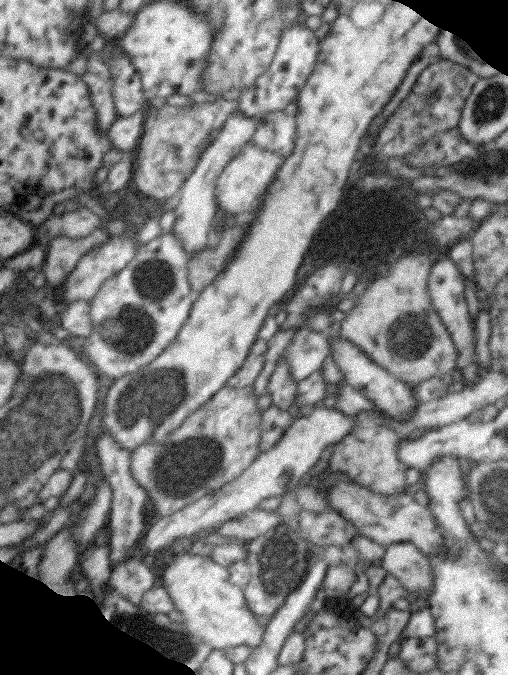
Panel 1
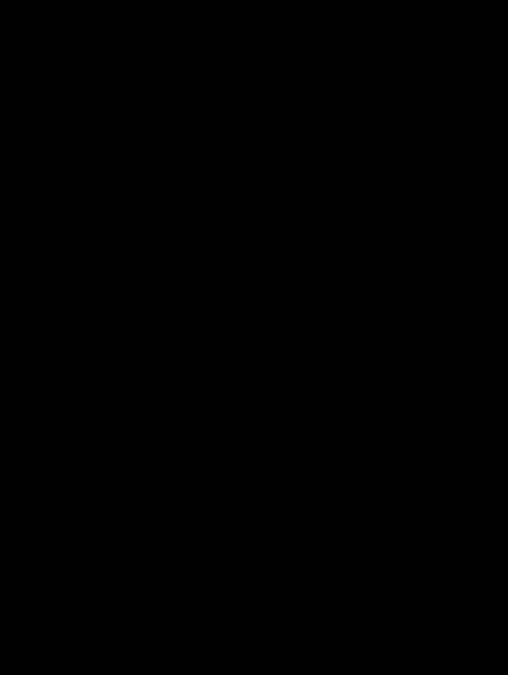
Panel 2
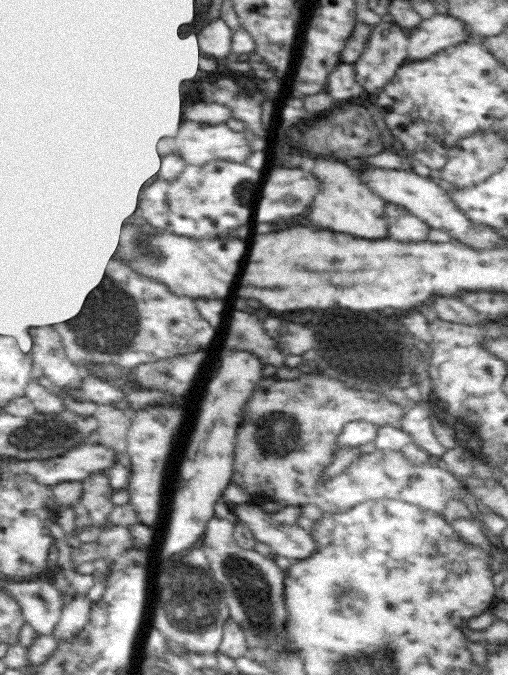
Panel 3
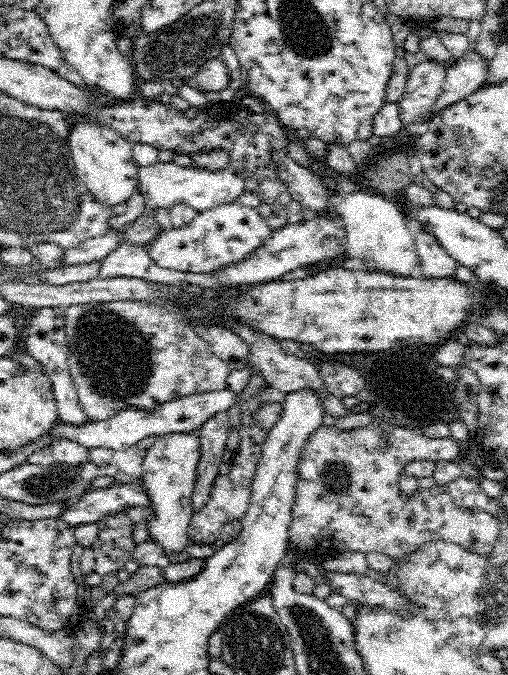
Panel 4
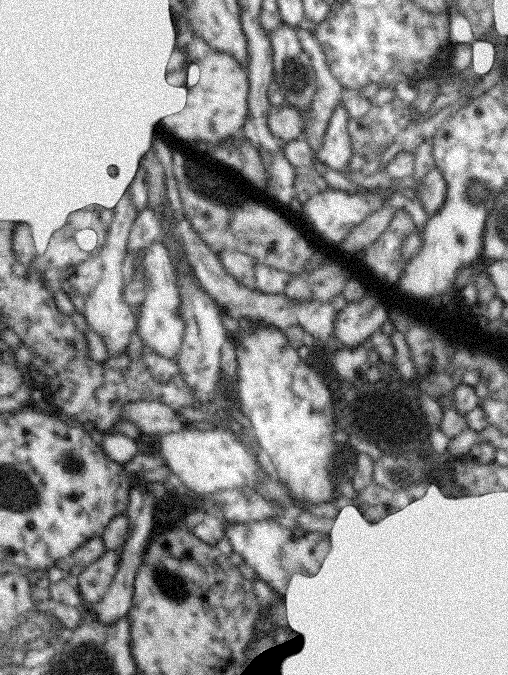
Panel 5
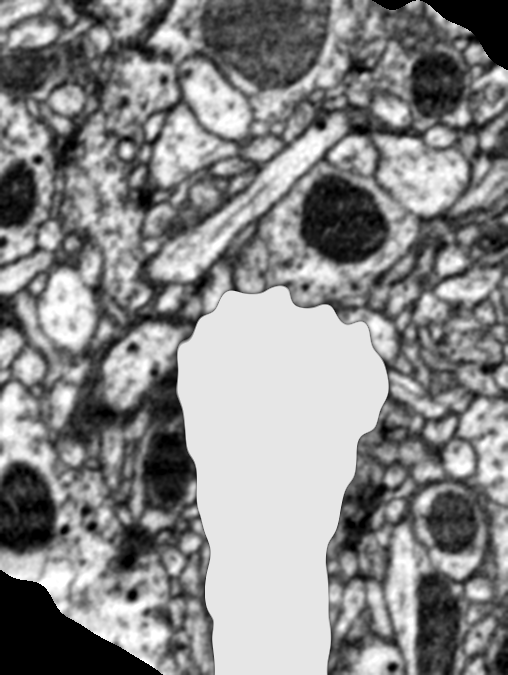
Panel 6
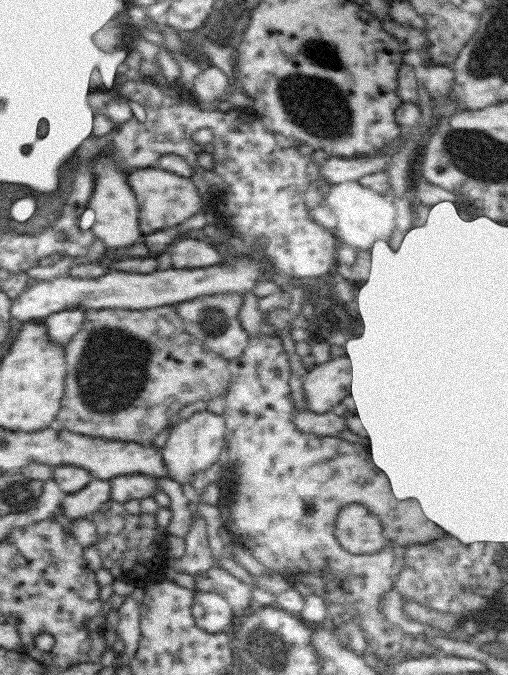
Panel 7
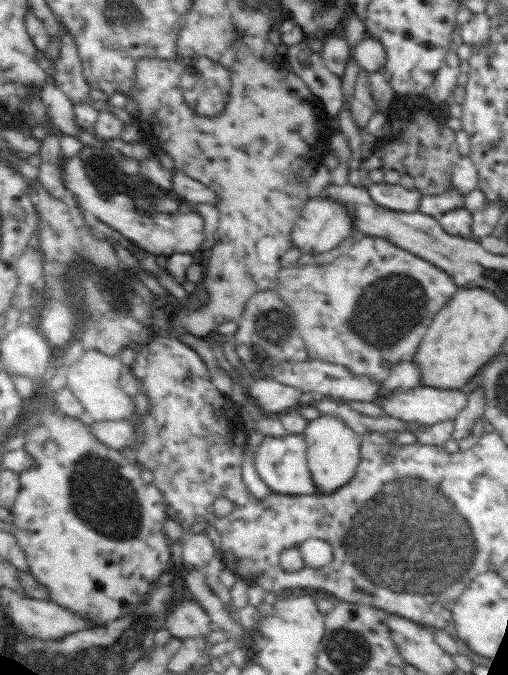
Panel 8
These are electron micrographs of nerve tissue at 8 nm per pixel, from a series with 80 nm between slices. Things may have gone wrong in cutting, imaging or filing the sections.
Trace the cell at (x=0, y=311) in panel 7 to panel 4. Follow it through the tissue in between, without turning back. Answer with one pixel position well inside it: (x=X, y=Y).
(x=0, y=340)

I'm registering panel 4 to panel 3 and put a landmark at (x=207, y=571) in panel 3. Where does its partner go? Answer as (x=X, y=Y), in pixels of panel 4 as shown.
(x=269, y=615)

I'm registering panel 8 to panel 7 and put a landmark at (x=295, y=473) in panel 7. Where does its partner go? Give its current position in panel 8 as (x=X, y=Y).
(x=244, y=160)

